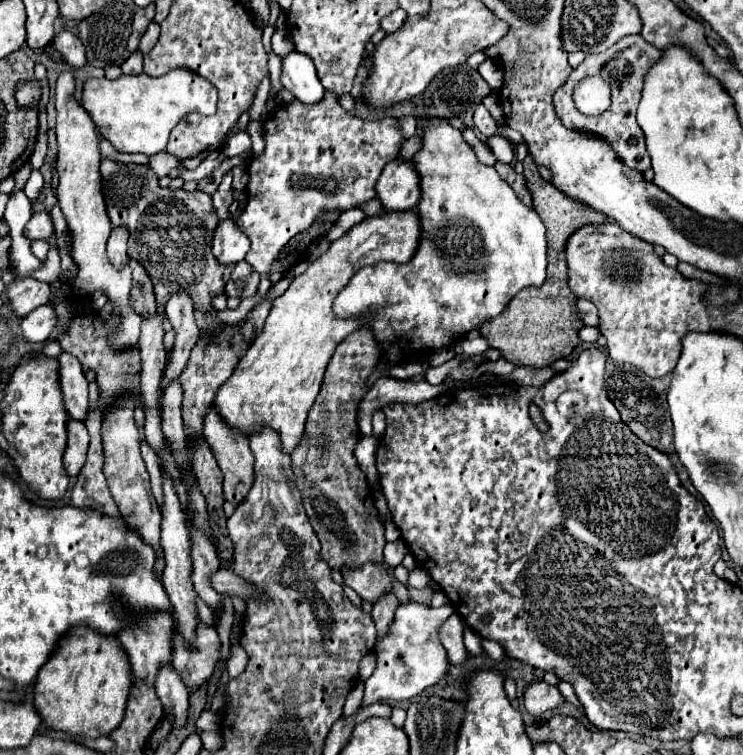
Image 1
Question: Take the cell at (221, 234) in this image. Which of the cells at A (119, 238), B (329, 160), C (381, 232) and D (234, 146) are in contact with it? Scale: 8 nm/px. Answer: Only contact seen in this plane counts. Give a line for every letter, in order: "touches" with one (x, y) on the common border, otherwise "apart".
A: apart
B: touches (244, 234)
C: apart
D: apart

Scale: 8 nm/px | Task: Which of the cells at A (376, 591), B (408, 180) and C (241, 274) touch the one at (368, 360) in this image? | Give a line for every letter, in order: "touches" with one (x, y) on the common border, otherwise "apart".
A: touches (363, 566)
B: apart
C: apart

